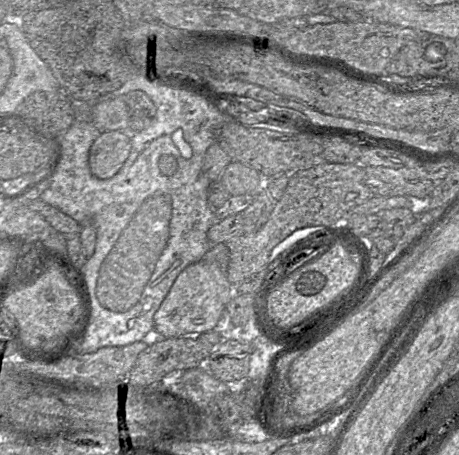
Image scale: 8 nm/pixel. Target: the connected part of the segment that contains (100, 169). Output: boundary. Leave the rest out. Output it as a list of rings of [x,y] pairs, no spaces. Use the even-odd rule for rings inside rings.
[[[130,131],[100,133],[89,151],[89,168],[98,179],[115,176],[126,162],[131,151]]]

